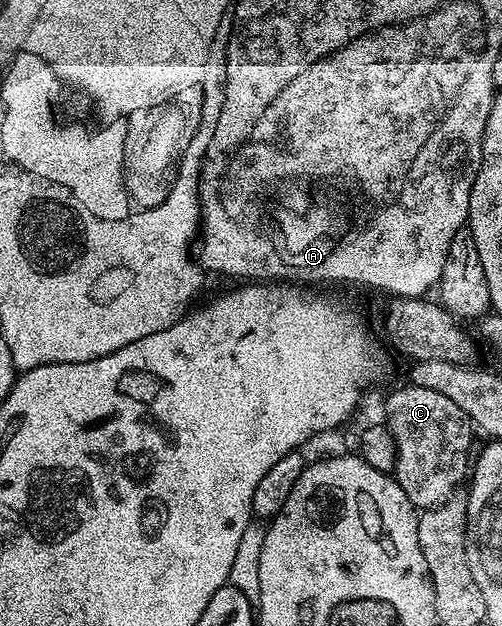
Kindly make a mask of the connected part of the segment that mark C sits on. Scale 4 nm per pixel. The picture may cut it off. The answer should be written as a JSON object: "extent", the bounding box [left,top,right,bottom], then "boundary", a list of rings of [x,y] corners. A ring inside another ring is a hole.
{"extent":[384,383,476,511],"boundary":[[[409,383],[403,385],[403,389],[396,390],[386,401],[384,424],[396,443],[396,467],[392,476],[404,491],[404,495],[408,495],[415,510],[425,511],[455,496],[454,485],[467,480],[468,466],[472,461],[470,440],[476,436],[476,433],[464,411],[460,411],[460,407],[452,403],[452,399],[447,399],[428,387],[416,387]]]}

